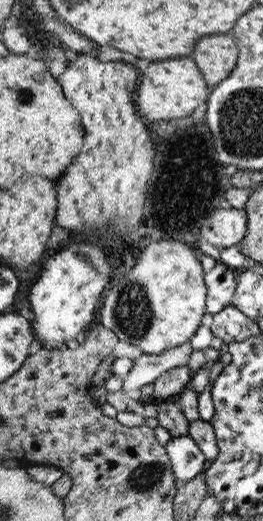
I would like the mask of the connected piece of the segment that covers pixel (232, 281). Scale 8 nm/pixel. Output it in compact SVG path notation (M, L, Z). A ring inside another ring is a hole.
M218 263L206 273L209 286L208 312L214 315L231 305L236 289L236 275L228 265Z

